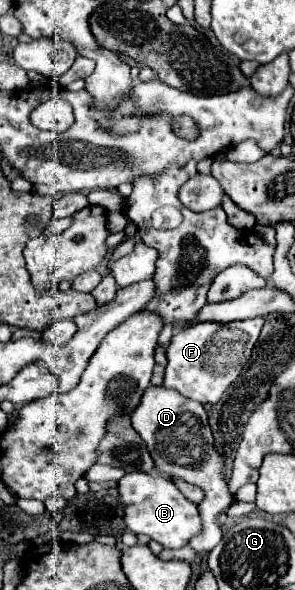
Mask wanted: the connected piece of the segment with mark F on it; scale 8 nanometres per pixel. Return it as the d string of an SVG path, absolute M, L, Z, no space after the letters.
M256 317L248 321L232 321L226 325L196 323L194 327L178 331L166 349L168 365L164 385L198 403L218 403L222 393L236 381L242 367L250 359L262 325L264 319Z

